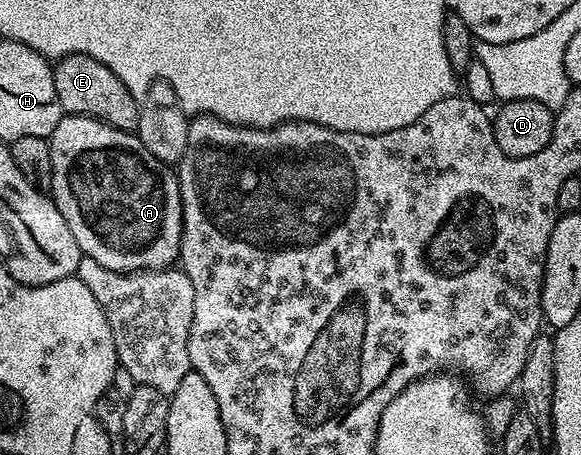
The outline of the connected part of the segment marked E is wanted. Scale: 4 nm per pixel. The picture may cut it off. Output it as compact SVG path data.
M78 55L73 57L61 57L52 65L54 75L54 91L58 91L58 103L64 108L65 114L73 117L93 117L99 121L104 121L115 129L135 130L142 110L141 102L98 59Z

